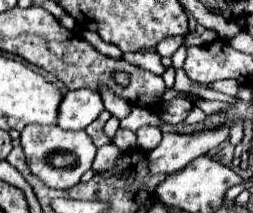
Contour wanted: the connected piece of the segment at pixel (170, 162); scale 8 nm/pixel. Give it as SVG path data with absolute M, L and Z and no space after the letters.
M206 130L198 134L164 134L164 140L148 154L148 170L152 176L168 174L184 168L194 158L216 150L228 138L228 130Z

